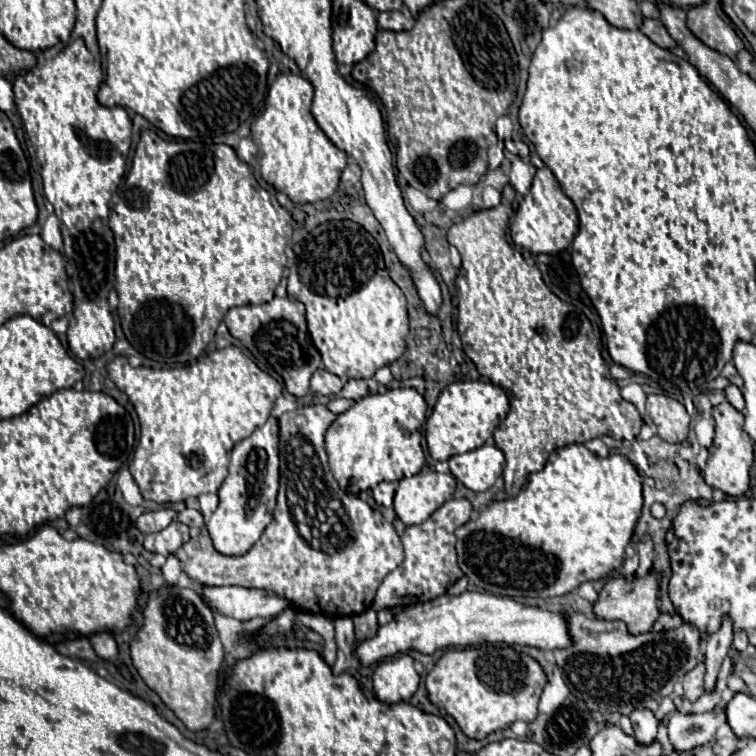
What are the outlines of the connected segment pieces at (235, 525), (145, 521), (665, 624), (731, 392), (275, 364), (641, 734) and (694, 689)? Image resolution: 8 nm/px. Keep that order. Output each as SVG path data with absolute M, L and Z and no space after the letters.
M268 418L268 422L256 428L248 438L238 442L230 452L230 474L222 482L218 496L220 504L218 510L208 520L206 528L214 542L214 548L224 556L242 556L246 554L262 536L264 528L272 520L272 512L276 508L276 492L278 492L278 420Z
M160 508L154 512L144 512L138 520L136 520L136 528L142 534L150 534L150 532L160 532L164 530L172 520L176 518L176 512L172 508Z
M660 614L660 618L658 618L658 620L656 620L656 624L652 626L652 630L654 630L654 632L662 632L662 630L676 630L680 624L682 624L682 620L680 620L680 616L678 616L678 614L674 614L674 616L670 616L670 614Z
M728 384L728 386L724 388L724 392L726 392L728 402L730 402L736 410L742 410L742 408L744 408L744 396L742 396L742 392L740 392L740 388L738 388L738 386Z
M274 296L270 302L262 306L236 306L226 312L224 324L228 326L230 334L252 352L252 356L258 362L270 366L276 374L282 376L284 386L292 396L300 398L308 394L310 376L314 374L314 370L322 366L322 360L308 334L302 302L292 302L288 298Z
M634 710L630 714L632 720L632 728L634 728L634 738L640 744L650 744L656 740L656 728L658 728L658 720L654 716L652 710Z
M698 664L694 670L690 670L684 680L684 698L688 702L696 702L704 694L704 664Z

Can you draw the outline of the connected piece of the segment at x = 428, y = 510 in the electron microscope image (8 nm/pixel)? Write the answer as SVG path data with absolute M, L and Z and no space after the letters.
M424 466L416 476L402 478L398 482L394 496L396 516L406 526L422 524L434 510L452 498L454 488L456 480L450 476L450 472L438 474Z

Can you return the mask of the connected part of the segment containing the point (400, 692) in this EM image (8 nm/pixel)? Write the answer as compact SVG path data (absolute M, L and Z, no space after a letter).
M400 654L382 660L374 674L374 694L380 702L408 702L418 688L420 676L414 670L414 660L408 654Z

